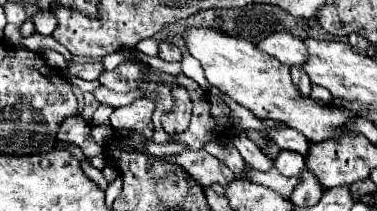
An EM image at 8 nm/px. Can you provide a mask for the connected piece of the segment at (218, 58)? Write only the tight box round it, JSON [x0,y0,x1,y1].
[185,29,359,143]

